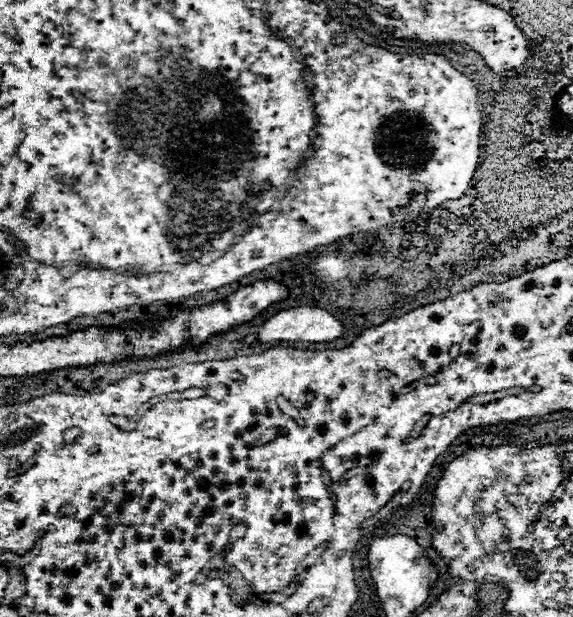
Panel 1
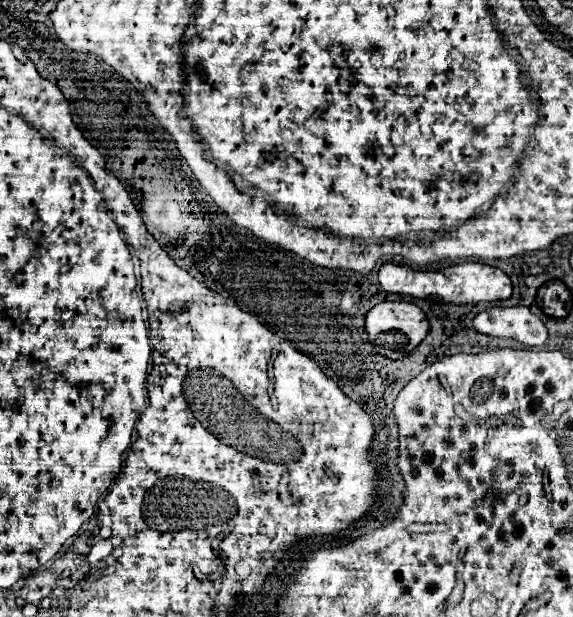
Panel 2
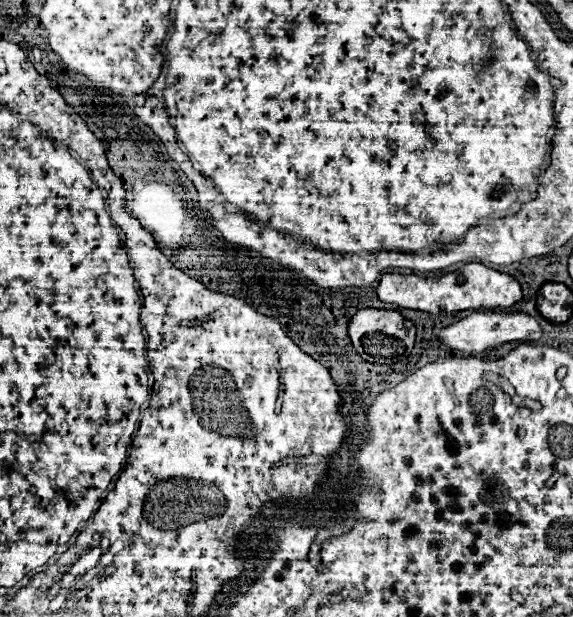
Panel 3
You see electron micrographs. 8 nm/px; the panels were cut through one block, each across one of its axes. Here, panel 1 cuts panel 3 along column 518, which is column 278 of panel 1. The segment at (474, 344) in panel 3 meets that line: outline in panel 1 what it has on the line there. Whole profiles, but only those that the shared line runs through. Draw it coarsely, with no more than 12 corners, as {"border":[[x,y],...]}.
{"border":[[298,306],[266,320],[260,342],[332,342],[344,324]]}

